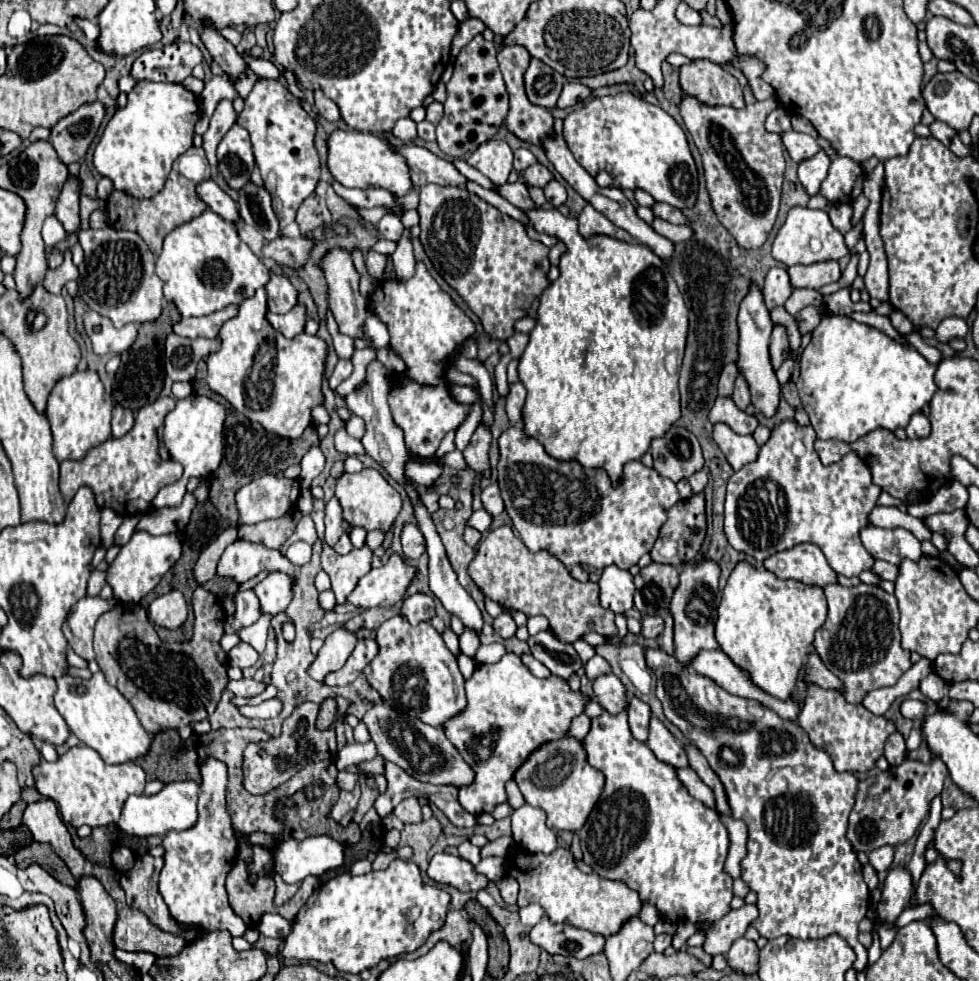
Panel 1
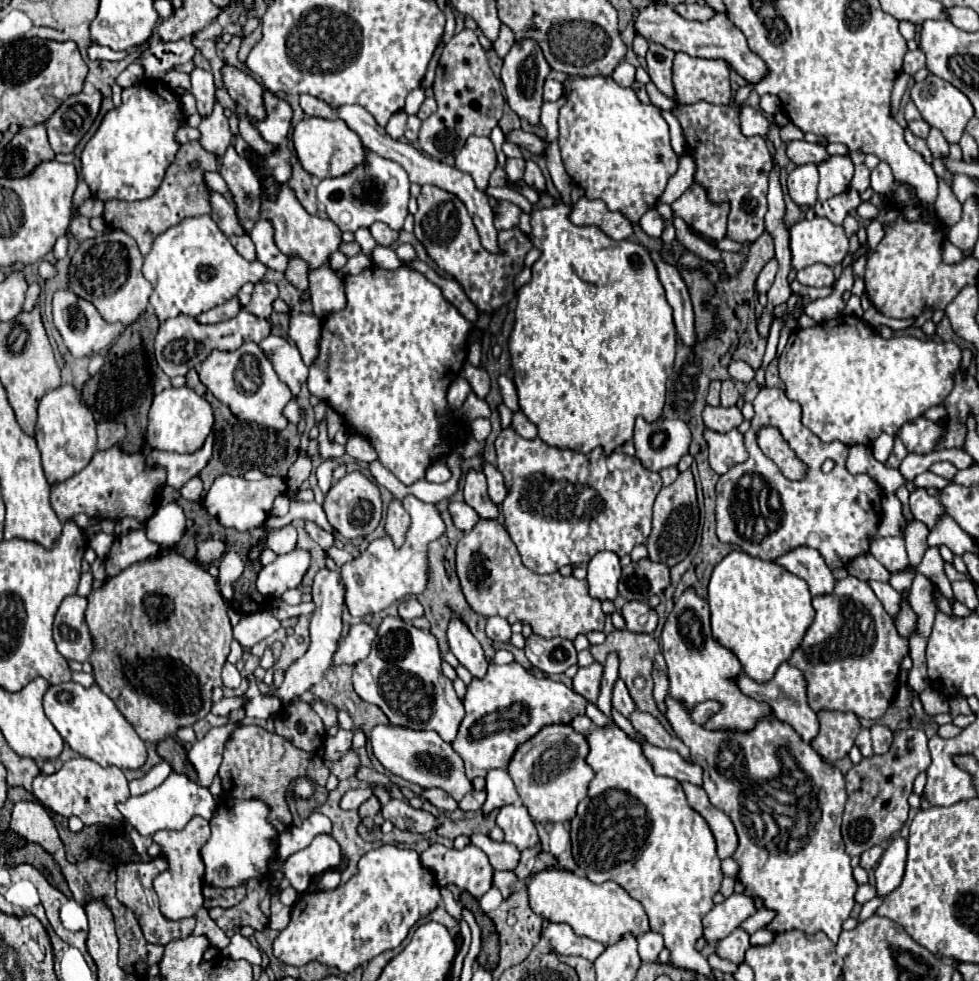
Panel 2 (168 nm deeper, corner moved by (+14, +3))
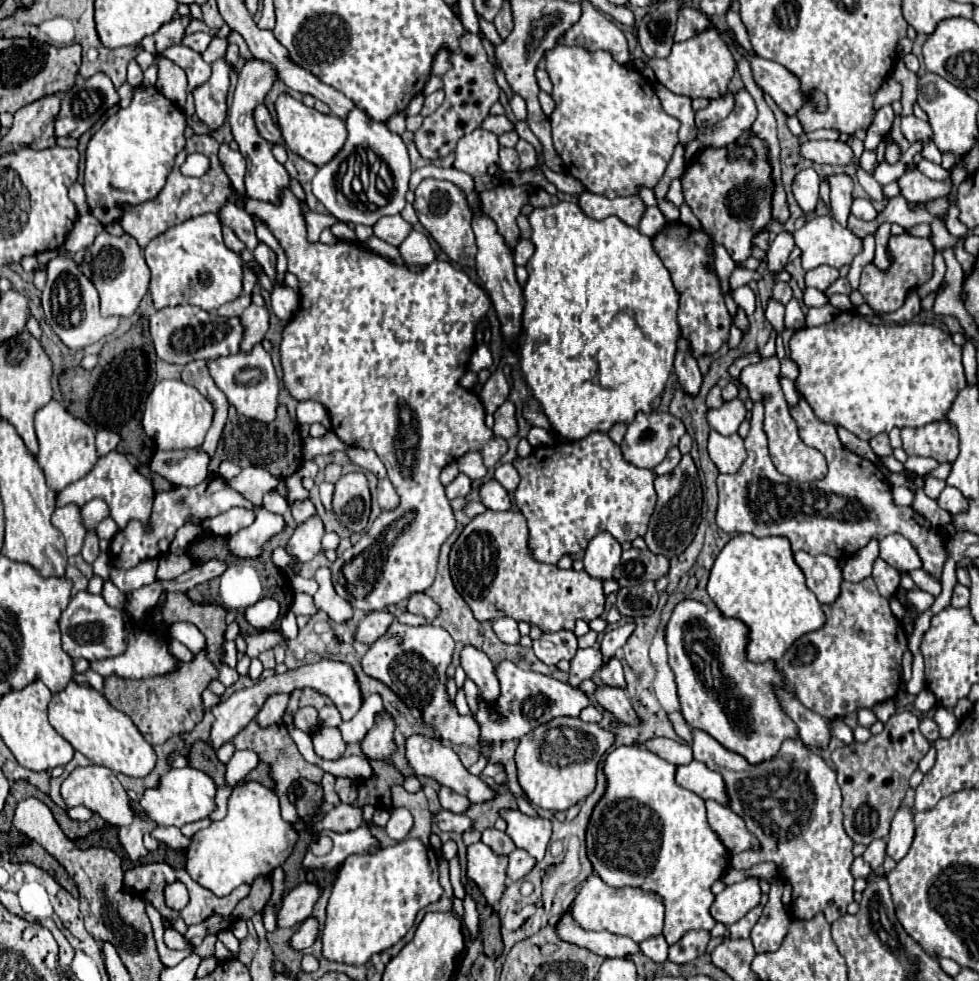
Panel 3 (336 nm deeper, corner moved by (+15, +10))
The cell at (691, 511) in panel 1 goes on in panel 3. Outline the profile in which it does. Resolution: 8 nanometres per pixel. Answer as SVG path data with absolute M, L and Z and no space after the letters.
M685 454L671 474L657 476L655 490L657 490L657 506L651 516L645 542L647 542L647 548L653 550L653 554L675 558L689 546L701 522L703 490L701 490L701 480L699 480L691 454Z

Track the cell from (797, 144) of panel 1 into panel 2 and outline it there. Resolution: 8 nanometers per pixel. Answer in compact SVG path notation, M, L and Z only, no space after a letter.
M788 141L786 153L796 165L804 165L804 163L818 165L818 163L826 161L826 157L830 157L824 147L814 145L814 143L806 143L806 141Z

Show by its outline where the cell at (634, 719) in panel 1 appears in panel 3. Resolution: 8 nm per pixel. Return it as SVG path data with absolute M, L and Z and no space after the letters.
M611 658L607 664L599 668L599 680L605 682L605 686L621 686L625 688L625 678L623 678L623 666L617 658Z

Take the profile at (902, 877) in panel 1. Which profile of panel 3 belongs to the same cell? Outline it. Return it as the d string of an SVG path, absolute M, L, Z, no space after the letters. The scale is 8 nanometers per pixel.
M901 806L895 812L895 818L891 822L891 832L889 832L889 840L887 840L887 854L899 862L909 852L913 836L915 836L913 810L907 806Z

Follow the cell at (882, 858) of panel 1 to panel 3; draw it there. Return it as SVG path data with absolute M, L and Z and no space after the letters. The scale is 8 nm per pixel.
M873 840L873 842L867 846L867 850L865 850L865 854L863 854L863 860L865 860L873 870L875 870L877 866L883 864L885 848L887 848L885 840Z

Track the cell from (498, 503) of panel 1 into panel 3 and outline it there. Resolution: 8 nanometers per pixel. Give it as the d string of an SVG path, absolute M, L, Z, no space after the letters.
M511 464L511 476L505 476L503 468L497 468L495 478L497 478L497 480L503 484L503 488L505 488L507 492L515 492L515 488L517 488L517 486L519 486L519 482L521 482L519 472L515 470L515 466L513 466L513 464Z

